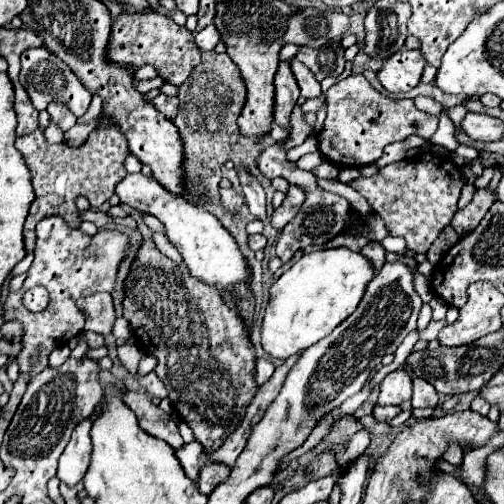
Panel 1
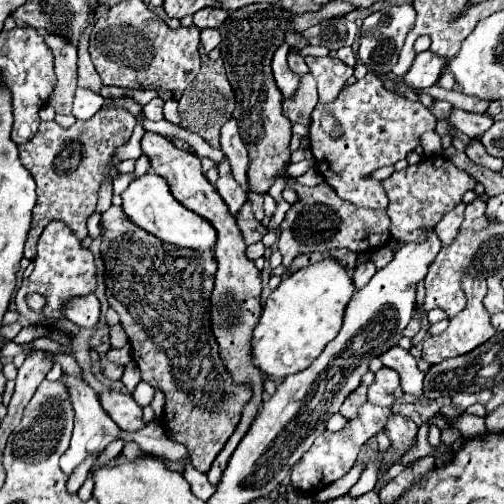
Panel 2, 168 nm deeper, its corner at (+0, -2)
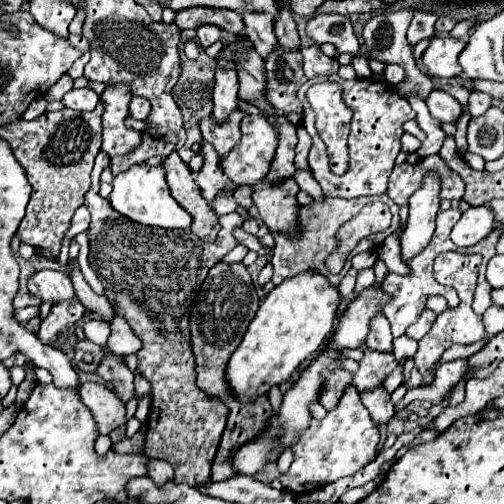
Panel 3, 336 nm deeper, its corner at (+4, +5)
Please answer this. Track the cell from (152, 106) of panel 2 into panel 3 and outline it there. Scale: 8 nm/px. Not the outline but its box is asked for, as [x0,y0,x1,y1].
[129,97,151,119]

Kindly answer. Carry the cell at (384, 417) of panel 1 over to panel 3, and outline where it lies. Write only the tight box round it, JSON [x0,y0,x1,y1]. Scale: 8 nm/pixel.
[279,387,379,495]

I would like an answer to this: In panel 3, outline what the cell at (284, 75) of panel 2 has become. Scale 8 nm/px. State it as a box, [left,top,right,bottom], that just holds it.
[243,13,279,59]

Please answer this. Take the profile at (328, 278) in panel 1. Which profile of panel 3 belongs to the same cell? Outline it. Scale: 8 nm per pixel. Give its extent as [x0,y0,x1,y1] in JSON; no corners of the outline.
[227,269,341,401]

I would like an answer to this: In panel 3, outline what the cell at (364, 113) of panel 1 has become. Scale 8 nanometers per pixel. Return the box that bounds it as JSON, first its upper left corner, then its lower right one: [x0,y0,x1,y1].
[297,75,415,197]

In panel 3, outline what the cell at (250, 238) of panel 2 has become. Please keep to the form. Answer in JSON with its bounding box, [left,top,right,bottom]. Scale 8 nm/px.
[85,153,243,485]

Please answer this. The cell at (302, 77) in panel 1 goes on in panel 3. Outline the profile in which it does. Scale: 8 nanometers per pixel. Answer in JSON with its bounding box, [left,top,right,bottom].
[275,5,301,51]

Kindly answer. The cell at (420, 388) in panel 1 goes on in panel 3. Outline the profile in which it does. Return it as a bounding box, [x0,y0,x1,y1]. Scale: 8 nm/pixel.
[365,315,393,353]

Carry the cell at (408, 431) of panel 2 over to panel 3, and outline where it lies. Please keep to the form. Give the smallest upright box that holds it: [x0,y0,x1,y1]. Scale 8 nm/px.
[361,387,395,425]

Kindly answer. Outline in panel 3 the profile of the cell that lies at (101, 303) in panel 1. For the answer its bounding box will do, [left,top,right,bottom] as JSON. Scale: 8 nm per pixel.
[29,271,75,305]

